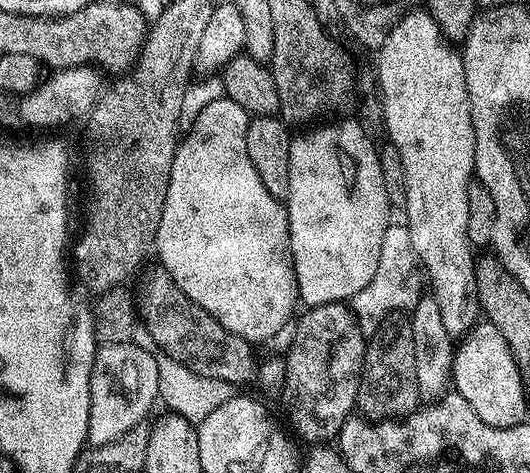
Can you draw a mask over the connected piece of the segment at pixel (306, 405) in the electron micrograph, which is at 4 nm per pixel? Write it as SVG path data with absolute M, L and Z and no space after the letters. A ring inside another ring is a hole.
M346 303L310 306L304 312L301 319L296 319L297 327L296 322L292 327L293 339L288 339L283 355L285 383L279 401L289 421L288 429L298 439L308 444L329 444L354 413L367 338Z

